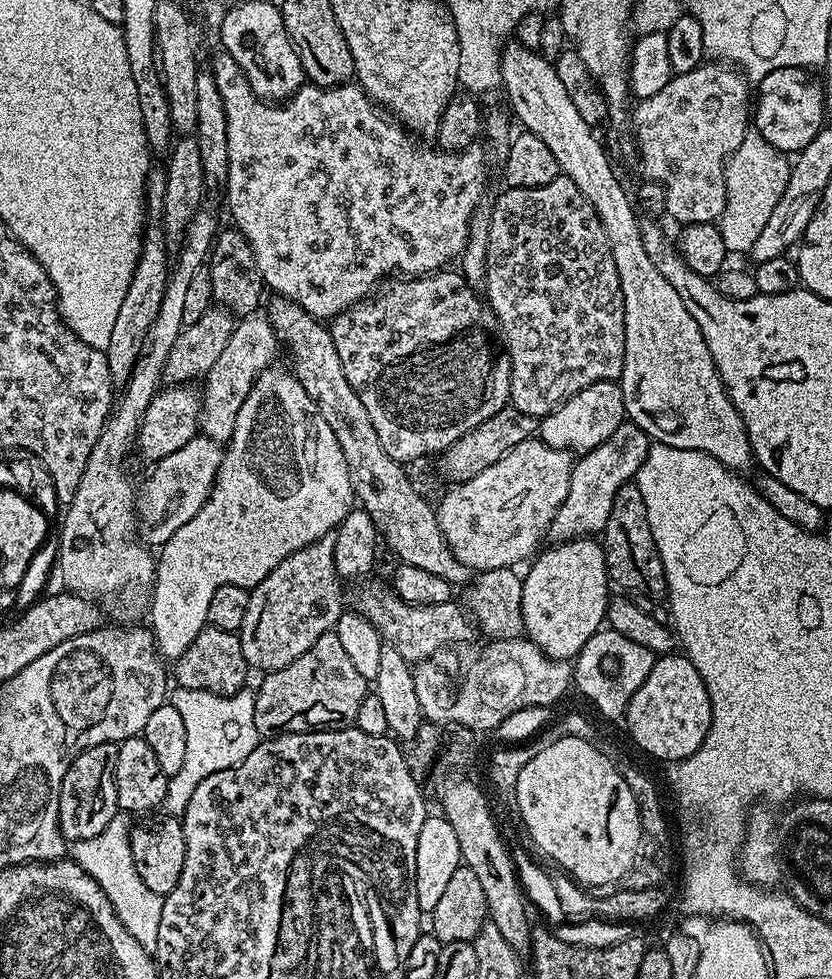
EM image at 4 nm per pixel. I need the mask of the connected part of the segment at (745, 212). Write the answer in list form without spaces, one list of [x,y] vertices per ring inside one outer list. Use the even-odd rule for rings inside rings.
[[[749,131],[742,138],[742,144],[724,165],[726,202],[718,219],[718,227],[729,253],[746,254],[752,249],[770,214],[774,214],[774,206],[778,206],[778,200],[786,190],[791,173],[789,157],[770,146],[770,142],[766,142],[766,138],[762,138],[759,132]]]

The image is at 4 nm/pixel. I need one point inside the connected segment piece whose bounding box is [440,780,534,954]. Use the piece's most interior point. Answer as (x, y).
(482, 849)

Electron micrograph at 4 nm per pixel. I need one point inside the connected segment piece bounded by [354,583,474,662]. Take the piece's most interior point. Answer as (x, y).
(415, 631)

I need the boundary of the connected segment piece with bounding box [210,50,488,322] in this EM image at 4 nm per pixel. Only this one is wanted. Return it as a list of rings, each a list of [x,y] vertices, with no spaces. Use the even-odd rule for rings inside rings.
[[[216,50],[212,56],[210,71],[215,85],[218,86],[222,106],[226,110],[226,146],[230,148],[230,170],[226,191],[228,208],[232,211],[231,223],[244,235],[246,242],[250,242],[265,285],[275,295],[284,296],[293,304],[302,306],[302,310],[306,310],[316,319],[328,322],[340,312],[345,312],[351,304],[365,299],[385,278],[393,274],[403,274],[408,278],[431,274],[443,269],[447,265],[444,264],[447,260],[455,261],[463,252],[468,241],[470,218],[485,199],[484,183],[488,180],[488,168],[484,165],[484,152],[480,149],[479,143],[463,148],[461,152],[445,152],[435,147],[423,148],[420,144],[412,144],[413,137],[373,104],[363,88],[355,82],[339,84],[333,88],[319,88],[318,85],[308,82],[288,100],[269,102],[261,100],[254,94],[254,90],[250,90],[250,82],[246,82],[242,66],[238,66],[238,62],[234,62],[234,58],[230,58],[228,52]]]

